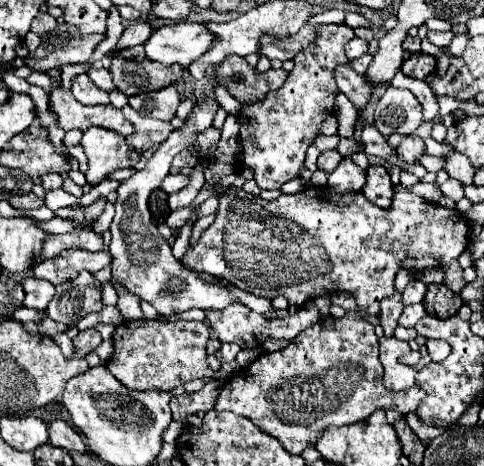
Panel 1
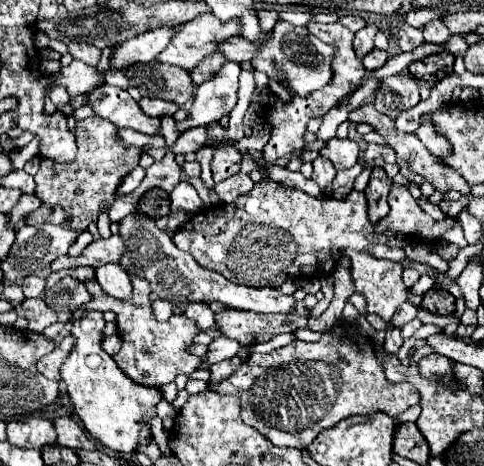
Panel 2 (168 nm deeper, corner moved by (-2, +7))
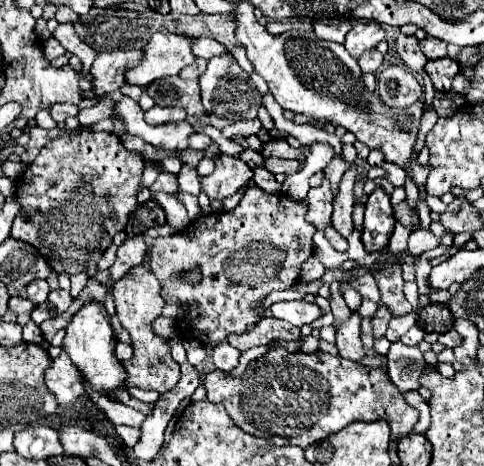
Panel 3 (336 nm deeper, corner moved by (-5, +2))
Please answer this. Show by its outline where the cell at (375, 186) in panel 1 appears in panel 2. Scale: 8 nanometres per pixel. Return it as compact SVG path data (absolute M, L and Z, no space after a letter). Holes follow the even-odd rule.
M375 167L371 171L371 181L365 189L365 197L367 197L367 213L369 213L369 221L377 223L379 219L383 219L389 213L389 205L387 205L387 193L391 187L391 179L385 175L385 171L381 167Z

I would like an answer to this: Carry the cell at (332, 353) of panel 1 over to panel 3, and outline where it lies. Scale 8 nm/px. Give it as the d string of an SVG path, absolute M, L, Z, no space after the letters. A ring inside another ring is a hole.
M274 348L264 356L252 360L240 378L230 378L220 370L208 372L204 378L204 388L208 392L210 402L224 404L236 426L240 426L244 432L252 436L272 442L274 446L306 448L318 440L332 436L334 432L342 430L352 422L374 422L374 420L386 420L390 424L394 440L398 436L400 438L408 436L412 432L412 426L418 422L418 410L402 398L400 390L396 390L396 386L388 380L382 368L368 368L360 362L346 360L342 356L332 356L322 350L316 350L312 354L304 352L290 354L284 348Z

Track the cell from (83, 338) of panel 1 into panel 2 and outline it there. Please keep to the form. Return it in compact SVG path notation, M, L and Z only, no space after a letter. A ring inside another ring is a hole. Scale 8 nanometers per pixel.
M67 335L63 341L61 341L61 345L57 345L49 355L45 355L45 357L41 357L39 361L37 361L37 371L39 373L43 373L47 379L55 379L55 381L61 381L61 377L59 377L59 367L61 367L61 363L65 361L65 357L69 355L69 351L71 351L71 347L73 347L73 337L71 335Z

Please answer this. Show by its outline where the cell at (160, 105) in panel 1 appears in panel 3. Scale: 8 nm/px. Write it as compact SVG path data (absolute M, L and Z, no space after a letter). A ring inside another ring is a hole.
M154 106L146 112L146 122L148 124L164 124L164 122L178 122L178 120L184 120L186 114L184 110L180 108L160 108L160 106Z

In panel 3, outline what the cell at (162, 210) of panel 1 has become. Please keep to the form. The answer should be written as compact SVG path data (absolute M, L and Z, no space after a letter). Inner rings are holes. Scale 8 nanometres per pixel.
M148 200L144 204L138 204L136 210L130 214L130 220L126 224L126 234L128 236L138 236L144 234L148 228L166 224L166 216L162 206L156 200Z

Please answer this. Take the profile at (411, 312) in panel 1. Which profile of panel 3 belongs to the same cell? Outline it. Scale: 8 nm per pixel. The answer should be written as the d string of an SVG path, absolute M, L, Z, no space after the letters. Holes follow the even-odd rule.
M410 312L410 314L404 314L400 318L392 318L390 324L388 324L388 330L386 330L386 338L390 342L396 342L402 334L406 334L414 324L418 322L418 314L416 312Z

